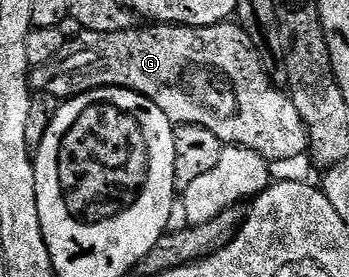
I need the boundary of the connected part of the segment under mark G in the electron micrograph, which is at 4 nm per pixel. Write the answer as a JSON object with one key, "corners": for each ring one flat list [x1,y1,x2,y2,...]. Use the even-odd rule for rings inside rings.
{"corners":[[168,23,150,26,150,29,125,29,122,33,81,32,46,65,38,65,32,70,32,88,59,99,77,97,80,93,103,87,130,89,155,102,174,126,207,127,225,145,242,145,263,155,268,162,308,154,309,136,303,119,299,119,299,111,295,111,292,97,267,75,256,47,240,24,204,25,198,29,193,25]]}

